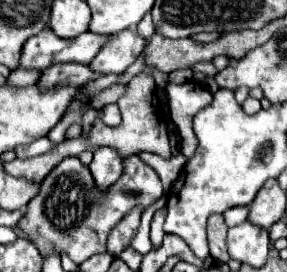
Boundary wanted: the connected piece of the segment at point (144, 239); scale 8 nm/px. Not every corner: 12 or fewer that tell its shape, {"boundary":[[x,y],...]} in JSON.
{"boundary":[[169,190],[146,210],[144,222],[130,240],[130,248],[146,254],[150,244],[150,222],[154,212],[166,204]]}

